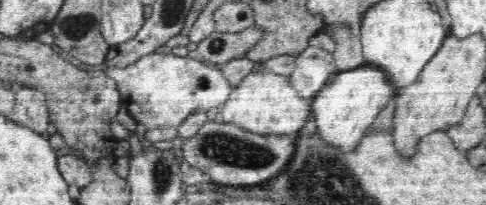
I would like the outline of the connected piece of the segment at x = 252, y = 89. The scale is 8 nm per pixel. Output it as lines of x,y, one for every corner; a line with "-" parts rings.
266,68
254,69
234,87
232,95
222,107
207,111
207,119
213,123
236,125
242,127
242,130
260,135
290,135
298,133
306,125
311,112
310,102
300,97
289,77
275,75

